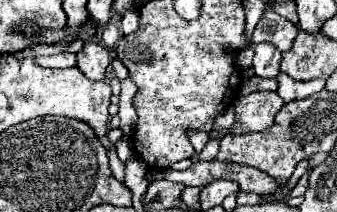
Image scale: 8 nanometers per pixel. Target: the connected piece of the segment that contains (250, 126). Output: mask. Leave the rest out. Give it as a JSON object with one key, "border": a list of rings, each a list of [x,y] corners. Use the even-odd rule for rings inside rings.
{"border":[[[252,92],[248,96],[240,96],[234,106],[236,122],[232,132],[248,134],[262,132],[274,124],[278,110],[282,108],[282,100],[276,92]]]}

